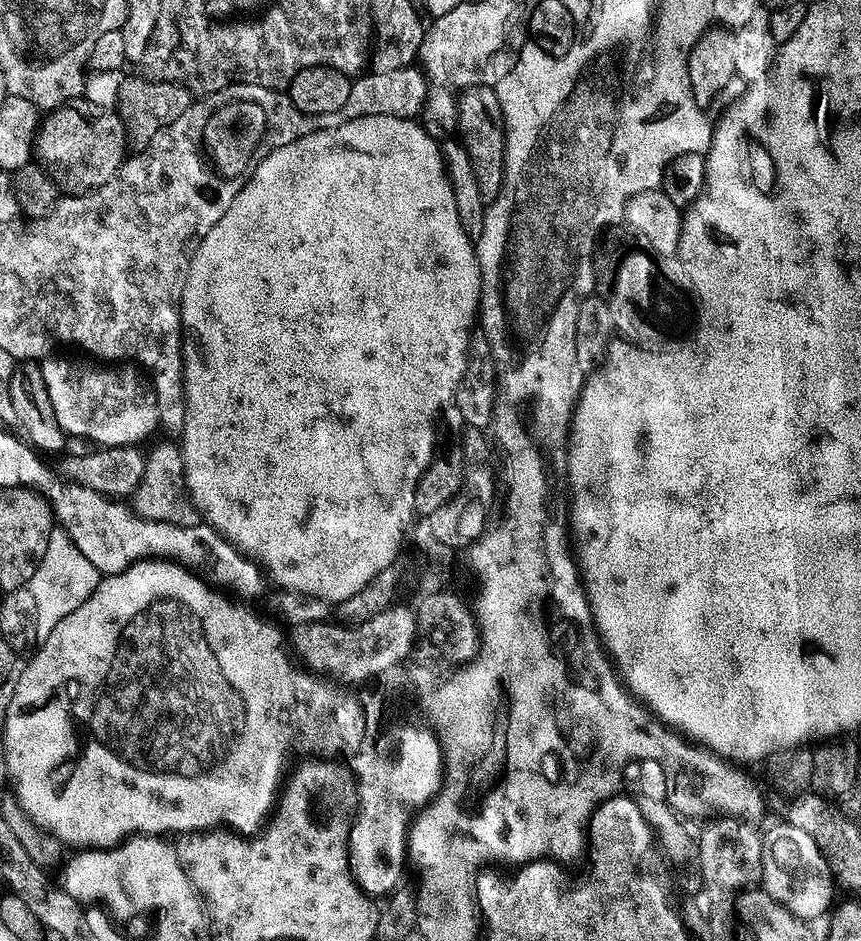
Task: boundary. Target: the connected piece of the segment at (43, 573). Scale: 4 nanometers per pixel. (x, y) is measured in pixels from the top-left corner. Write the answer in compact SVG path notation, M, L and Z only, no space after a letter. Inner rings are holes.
M67 534L52 535L38 570L34 570L34 578L26 586L34 594L34 602L38 602L38 630L41 637L49 636L68 614L87 602L101 579L102 573L92 565L90 558L86 558L86 554L82 554L82 550L78 550Z

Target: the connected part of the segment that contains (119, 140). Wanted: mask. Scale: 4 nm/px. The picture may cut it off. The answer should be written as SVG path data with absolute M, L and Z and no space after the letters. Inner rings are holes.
M81 98L47 113L36 134L34 150L39 163L55 173L69 193L83 194L106 186L118 174L129 155L130 139L119 111L94 106Z

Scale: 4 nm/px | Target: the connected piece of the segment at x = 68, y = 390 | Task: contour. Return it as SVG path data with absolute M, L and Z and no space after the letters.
M60 355L45 359L40 369L54 418L69 437L81 436L104 448L121 448L127 444L143 445L143 440L160 428L161 403L153 385L140 377L139 367L109 366L104 362L71 360Z

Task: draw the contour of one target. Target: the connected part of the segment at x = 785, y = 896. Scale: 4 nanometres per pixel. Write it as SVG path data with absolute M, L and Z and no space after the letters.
M787 822L776 824L766 832L762 888L782 902L790 914L809 922L816 922L819 916L827 917L834 904L834 877L818 842L814 842L806 830Z

